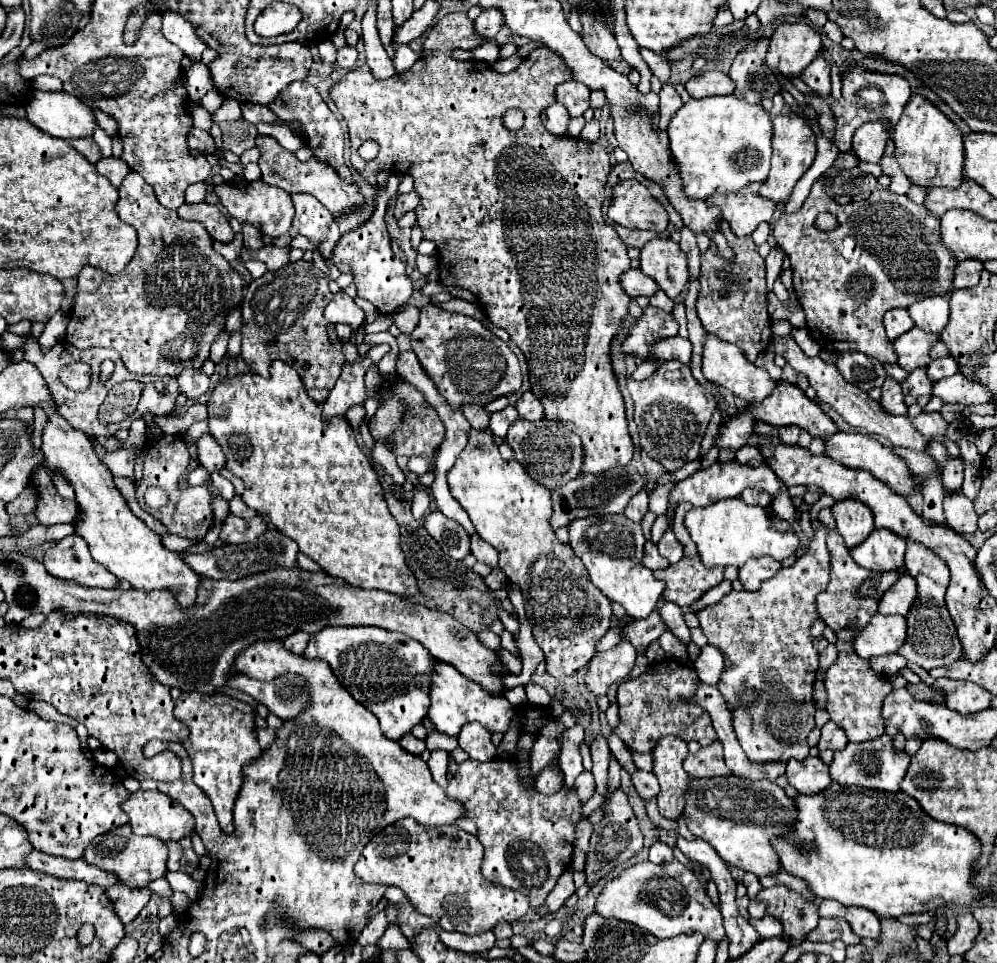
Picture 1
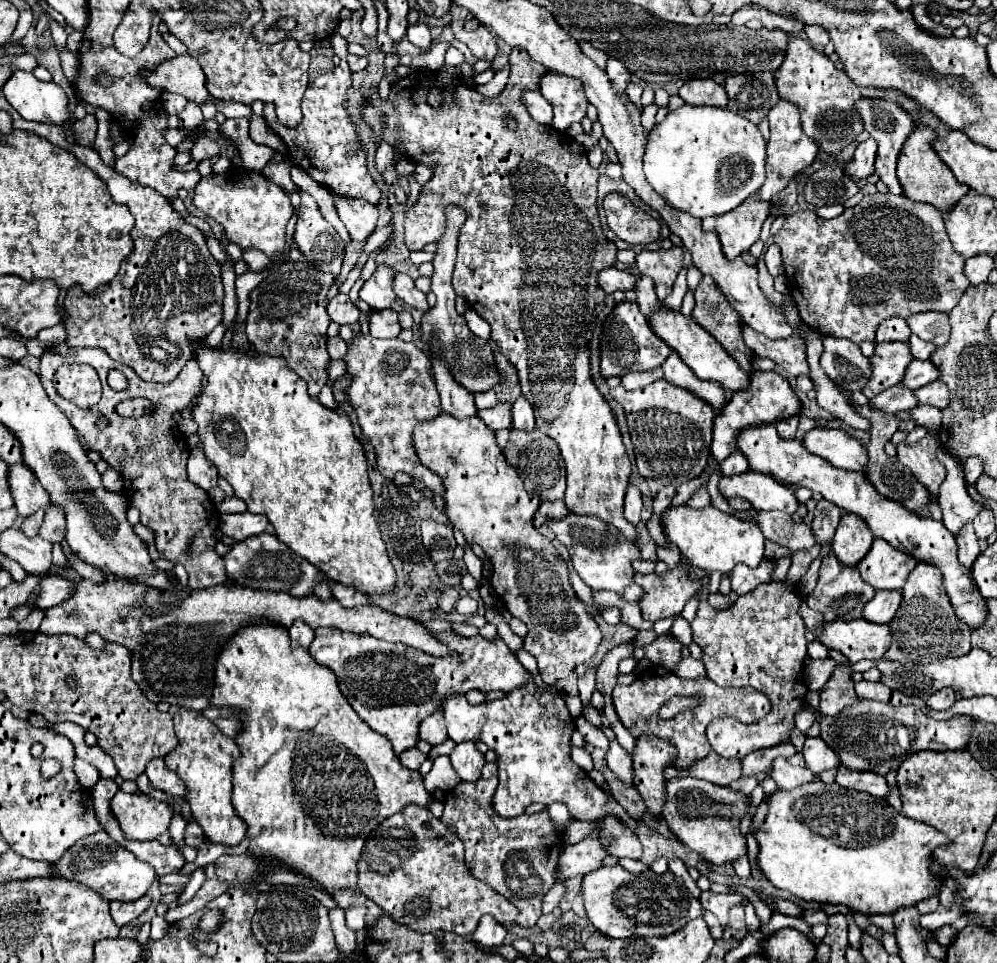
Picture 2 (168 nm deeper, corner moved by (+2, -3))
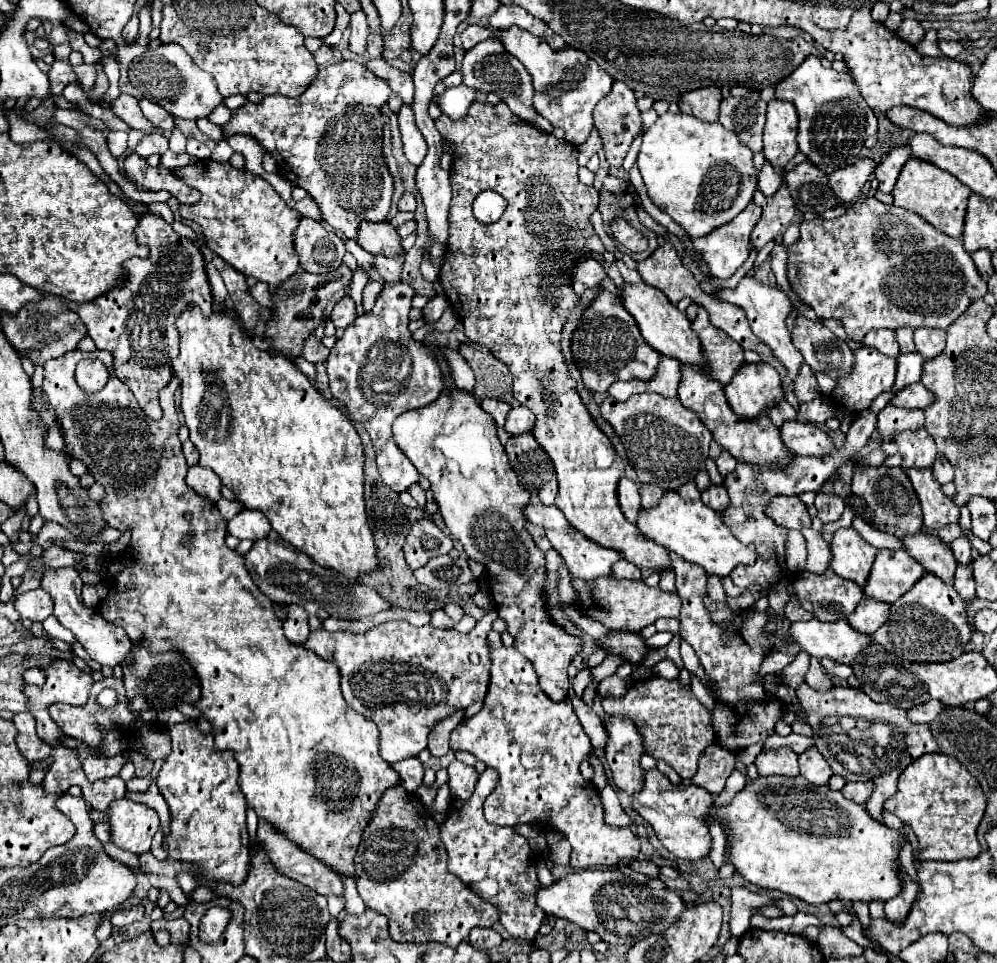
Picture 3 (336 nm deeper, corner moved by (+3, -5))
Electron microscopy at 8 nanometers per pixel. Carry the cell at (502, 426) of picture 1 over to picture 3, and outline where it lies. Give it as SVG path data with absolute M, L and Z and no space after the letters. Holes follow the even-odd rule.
M483 399L481 409L487 411L495 419L497 427L503 427L505 419L507 419L507 413L511 411L511 405L505 403L505 401L499 401L499 399Z

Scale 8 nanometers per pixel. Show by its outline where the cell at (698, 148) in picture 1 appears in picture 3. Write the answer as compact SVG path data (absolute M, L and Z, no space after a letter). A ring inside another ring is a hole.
M685 113L661 115L643 135L637 157L647 195L691 237L701 237L741 213L757 191L753 151L719 121L703 123Z

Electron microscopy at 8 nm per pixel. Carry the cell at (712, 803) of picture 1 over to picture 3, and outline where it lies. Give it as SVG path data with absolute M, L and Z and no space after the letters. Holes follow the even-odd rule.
M651 769L645 771L645 787L639 795L635 795L633 807L635 811L653 825L661 843L677 857L697 861L709 855L711 851L711 835L707 815L713 805L713 795L697 785L673 785L661 771Z

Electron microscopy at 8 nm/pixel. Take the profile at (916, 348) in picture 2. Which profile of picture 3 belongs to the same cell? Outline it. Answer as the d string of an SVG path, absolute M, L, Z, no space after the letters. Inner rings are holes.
M899 327L895 331L895 335L897 335L897 343L901 347L901 353L913 353L915 351L915 347L913 347L913 329Z

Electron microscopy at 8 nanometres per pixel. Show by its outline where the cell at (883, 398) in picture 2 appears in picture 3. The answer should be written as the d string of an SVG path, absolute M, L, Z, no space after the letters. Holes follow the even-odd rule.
M865 409L857 415L857 419L853 421L851 429L847 431L847 443L843 449L837 449L833 455L827 457L799 457L795 455L793 463L785 469L785 467L777 467L773 465L769 467L757 467L757 465L747 465L747 463L739 463L735 467L735 471L725 477L725 487L729 491L731 497L731 505L729 509L725 509L723 513L723 521L727 523L727 527L731 529L731 533L741 541L741 543L753 543L757 547L757 561L755 565L741 565L735 567L731 571L731 579L737 587L761 587L761 589L771 589L777 583L787 583L793 579L793 575L787 569L785 563L785 539L787 533L783 533L783 529L779 525L773 525L773 521L765 515L765 505L769 503L769 499L773 495L799 495L803 491L819 491L819 487L825 483L827 477L833 475L833 471L847 459L857 455L857 451L867 443L867 439L871 437L871 433L877 427L877 413L871 409Z

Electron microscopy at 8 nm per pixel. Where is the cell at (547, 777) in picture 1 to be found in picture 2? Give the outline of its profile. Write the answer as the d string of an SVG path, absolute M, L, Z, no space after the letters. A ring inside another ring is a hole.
M530 673L530 679L520 685L518 689L506 693L506 697L480 703L480 705L468 705L464 697L452 697L444 701L444 719L448 737L456 743L464 741L482 741L496 753L496 765L500 773L500 785L494 793L492 807L494 811L504 817L512 819L524 813L524 809L532 803L564 803L576 821L588 821L594 825L592 833L572 845L564 847L558 859L558 867L562 875L568 877L582 877L594 869L602 867L604 857L608 855L604 845L598 841L600 825L598 819L604 819L608 815L618 817L632 833L636 833L636 819L632 819L616 799L608 797L586 771L582 771L570 757L572 749L572 733L576 729L574 719L570 717L566 703L562 697L554 697L544 687L536 685L534 675Z

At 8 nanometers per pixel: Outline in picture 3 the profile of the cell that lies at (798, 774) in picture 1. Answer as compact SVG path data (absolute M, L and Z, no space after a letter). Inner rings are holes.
M781 747L775 751L761 751L759 757L755 759L755 765L759 769L759 775L785 775L785 777L799 775L797 753L793 753L789 747Z

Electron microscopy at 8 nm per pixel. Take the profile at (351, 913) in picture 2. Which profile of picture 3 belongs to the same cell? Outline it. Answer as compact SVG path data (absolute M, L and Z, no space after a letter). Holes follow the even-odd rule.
M343 877L343 883L345 883L345 911L347 915L361 915L367 907L363 903L363 899L359 897L357 889L355 889L355 879L351 877Z

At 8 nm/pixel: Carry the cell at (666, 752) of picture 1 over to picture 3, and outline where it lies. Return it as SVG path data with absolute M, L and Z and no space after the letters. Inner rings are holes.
M611 715L605 719L605 725L609 731L605 757L613 773L613 783L621 791L637 795L645 775L643 767L639 765L639 759L645 753L645 741L641 739L635 723L627 717Z

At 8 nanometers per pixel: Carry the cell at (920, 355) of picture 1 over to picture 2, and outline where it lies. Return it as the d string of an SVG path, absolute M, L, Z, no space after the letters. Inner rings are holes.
M900 341L876 343L874 355L870 357L872 375L868 383L862 387L862 393L868 399L872 399L884 389L898 385L910 361L912 357L910 357L910 349L906 349L906 343L900 343Z

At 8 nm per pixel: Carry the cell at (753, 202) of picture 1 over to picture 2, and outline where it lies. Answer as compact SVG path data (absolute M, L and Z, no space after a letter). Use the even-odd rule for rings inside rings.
M754 193L754 197L748 197L734 211L724 213L722 217L706 217L706 221L702 221L702 229L718 233L724 257L732 261L758 241L768 213L770 205Z

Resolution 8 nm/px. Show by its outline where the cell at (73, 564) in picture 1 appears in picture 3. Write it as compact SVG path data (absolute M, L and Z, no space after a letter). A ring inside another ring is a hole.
M35 589L27 591L23 595L15 597L15 609L23 619L31 621L45 621L49 615L53 615L53 599L49 599L47 591Z

